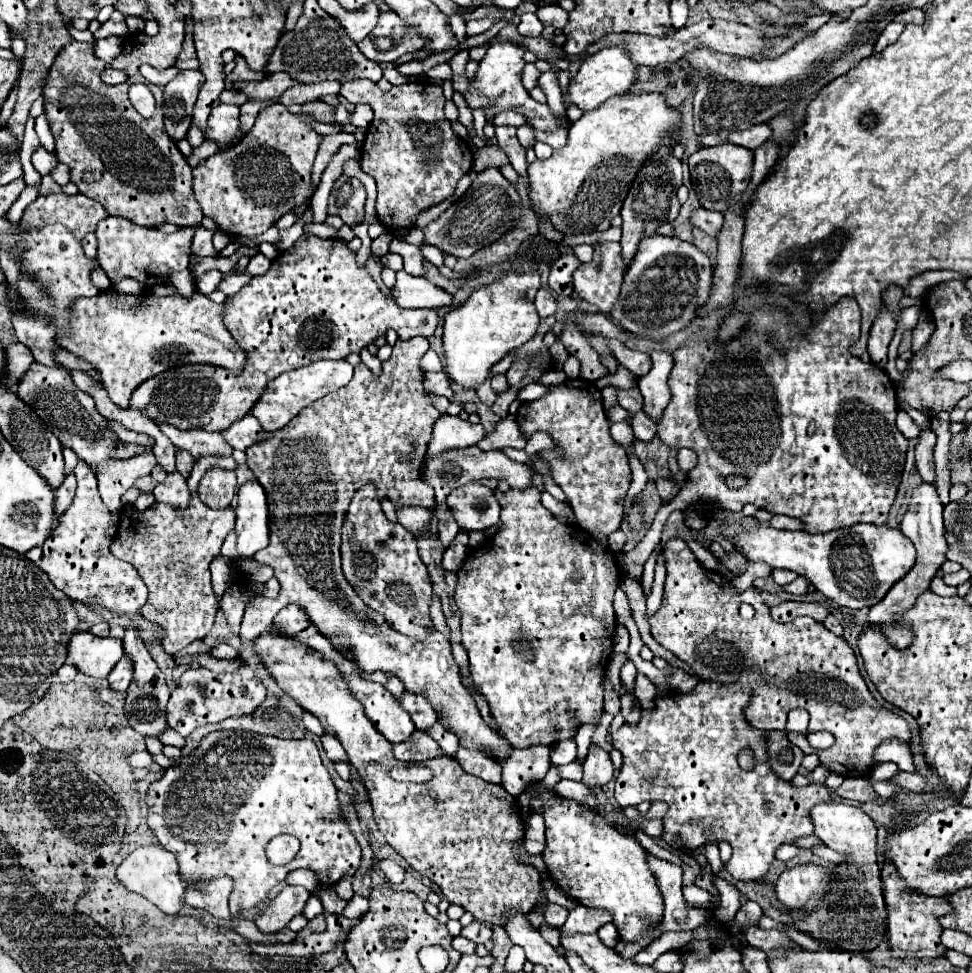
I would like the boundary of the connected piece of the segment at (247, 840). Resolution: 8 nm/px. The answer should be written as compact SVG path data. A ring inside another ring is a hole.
M224 730L224 732L212 732L208 736L202 738L200 746L196 750L192 750L186 758L182 758L182 762L174 768L168 768L160 780L152 782L152 786L148 788L148 826L152 828L152 832L156 834L156 838L160 840L160 844L164 848L168 848L170 852L174 852L178 856L180 862L180 876L188 886L196 886L202 884L206 880L212 878L222 878L222 876L230 876L234 880L234 890L230 894L230 912L232 914L242 914L248 912L252 908L262 906L268 900L270 890L282 882L288 872L296 870L296 868L310 868L318 874L318 880L322 886L334 886L334 882L338 882L342 876L352 876L356 872L356 868L360 866L360 846L354 838L354 834L350 832L348 824L340 820L340 802L336 796L336 786L328 774L328 770L324 768L318 748L312 740L302 738L302 740L282 740L282 738L274 738L274 736L262 736L262 734L254 734L254 732L232 732L232 730ZM278 834L292 834L298 836L300 840L300 852L296 854L296 858L284 866L276 866L266 858L266 844L278 836Z

